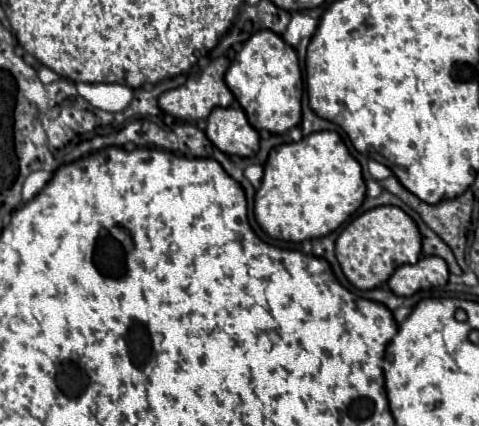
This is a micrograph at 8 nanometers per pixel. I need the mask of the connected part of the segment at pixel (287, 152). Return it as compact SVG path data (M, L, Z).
M333 130L313 132L301 142L271 150L261 188L255 194L255 218L263 232L277 240L303 242L327 236L347 222L363 204L367 186L361 164Z

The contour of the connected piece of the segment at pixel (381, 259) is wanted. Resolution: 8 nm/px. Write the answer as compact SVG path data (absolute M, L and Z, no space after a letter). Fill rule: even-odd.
M377 206L345 226L335 242L335 254L347 280L359 290L371 290L389 280L401 264L415 264L421 256L421 234L415 222L397 206Z

